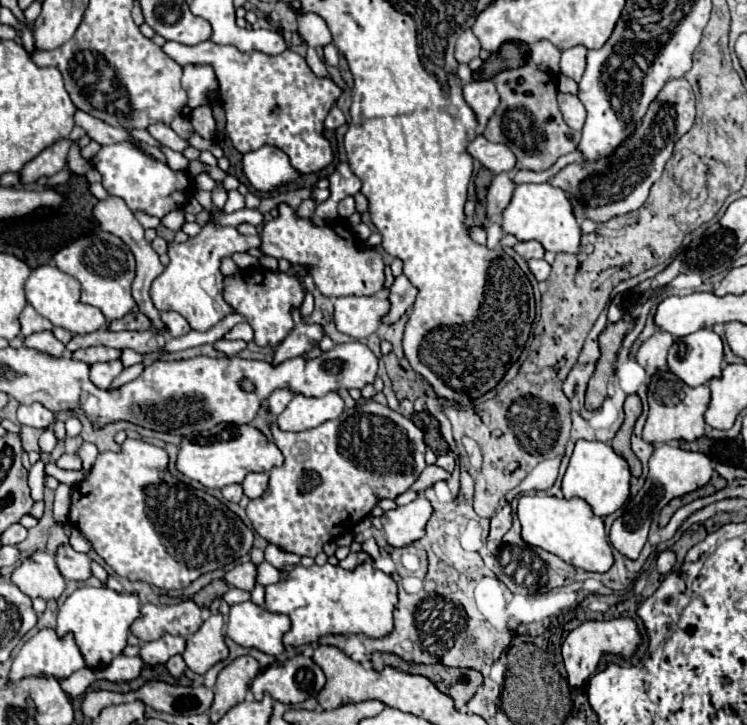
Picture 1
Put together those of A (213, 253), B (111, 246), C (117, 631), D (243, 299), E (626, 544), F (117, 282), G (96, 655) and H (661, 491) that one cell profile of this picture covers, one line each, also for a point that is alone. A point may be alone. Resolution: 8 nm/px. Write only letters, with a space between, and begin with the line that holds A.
A
B F
C G
D
E H

